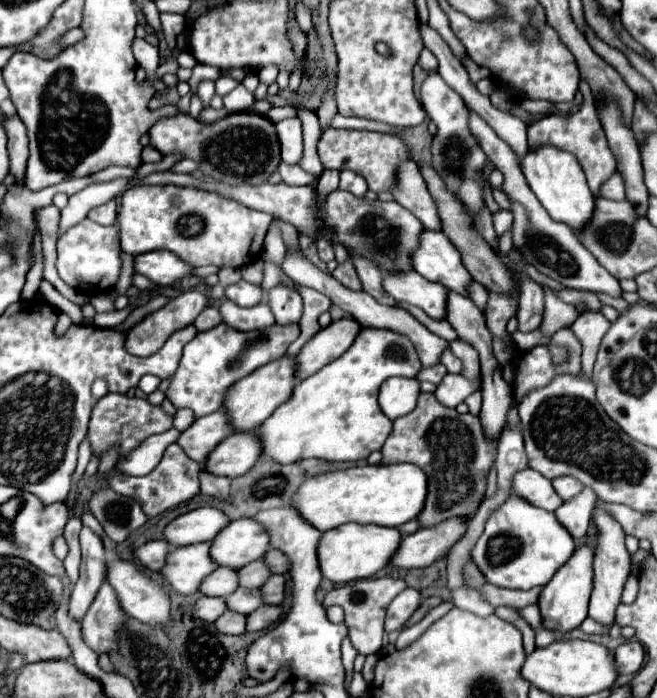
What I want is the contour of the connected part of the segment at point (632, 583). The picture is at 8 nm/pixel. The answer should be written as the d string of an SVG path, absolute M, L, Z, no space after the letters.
M629 576L629 580L625 582L623 594L621 594L621 602L623 602L623 604L631 604L631 602L637 598L637 590L639 590L637 582L639 582L639 580L637 580L635 576Z

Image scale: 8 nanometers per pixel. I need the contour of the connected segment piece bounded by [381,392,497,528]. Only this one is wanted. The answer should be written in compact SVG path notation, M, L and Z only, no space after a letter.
M421 392L413 412L393 422L393 432L381 448L383 464L409 462L419 466L427 474L429 490L427 500L417 516L421 528L437 526L449 518L471 520L479 504L485 500L487 474L495 460L497 440L487 438L481 420L473 414L459 414L437 402L433 394Z

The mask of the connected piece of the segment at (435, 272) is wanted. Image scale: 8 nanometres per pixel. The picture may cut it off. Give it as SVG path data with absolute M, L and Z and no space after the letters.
M423 230L419 248L411 254L413 268L421 276L425 276L431 282L441 282L449 290L469 296L469 284L473 282L471 274L463 266L459 258L459 250L455 250L455 244L447 240L443 232L431 232Z

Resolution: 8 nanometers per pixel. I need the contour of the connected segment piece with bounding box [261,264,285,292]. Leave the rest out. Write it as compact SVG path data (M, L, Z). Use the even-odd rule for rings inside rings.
M265 264L265 276L263 276L263 282L261 282L261 288L265 292L269 292L277 282L281 282L285 278L283 270L279 268L273 268L273 264Z

